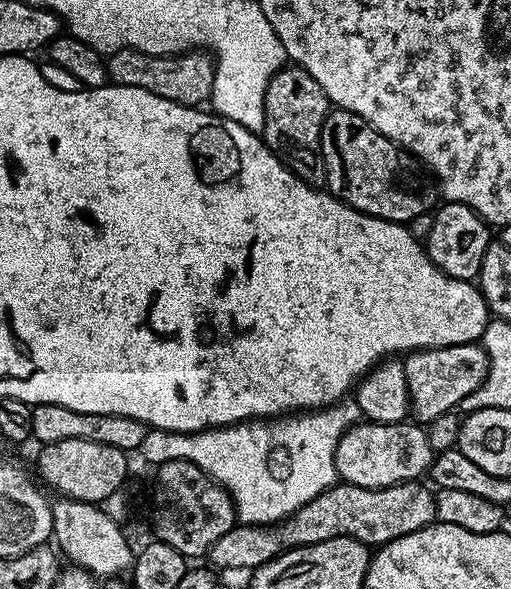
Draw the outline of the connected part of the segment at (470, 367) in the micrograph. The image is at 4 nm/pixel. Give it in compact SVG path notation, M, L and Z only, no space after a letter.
M479 343L455 344L445 348L420 348L403 357L404 373L408 379L410 412L421 425L458 409L468 394L478 390L487 376L488 358Z

